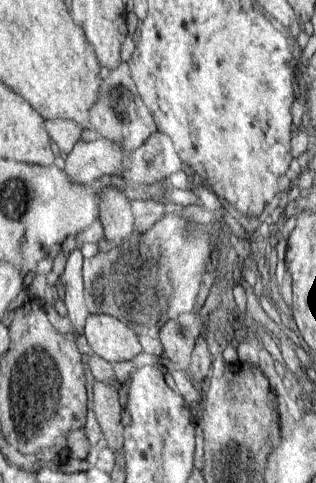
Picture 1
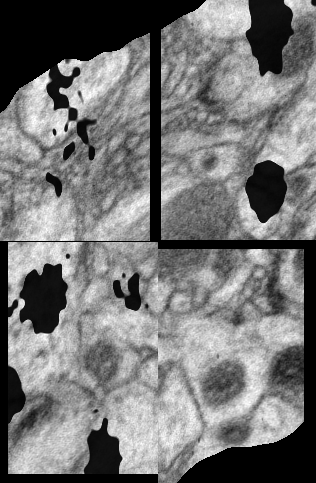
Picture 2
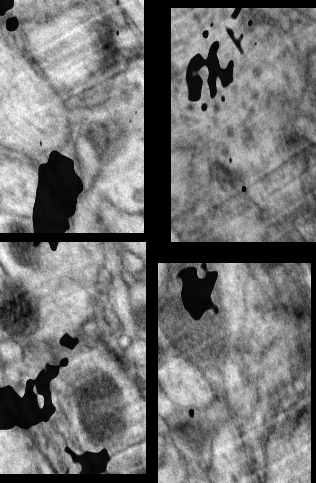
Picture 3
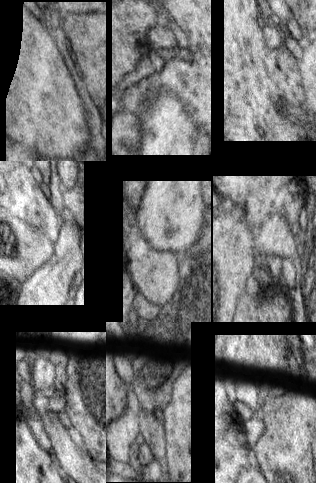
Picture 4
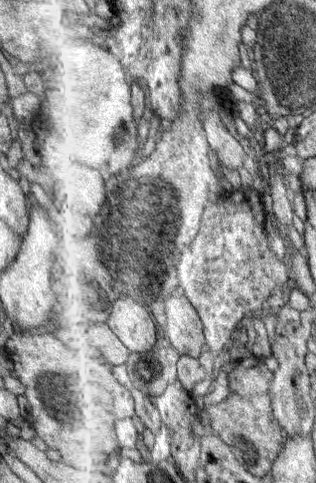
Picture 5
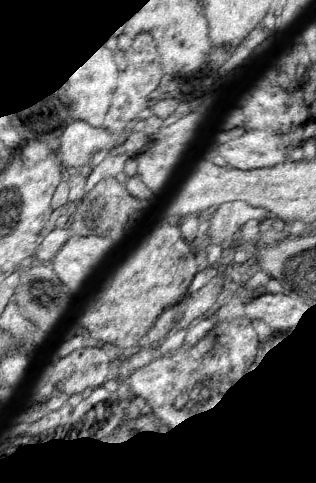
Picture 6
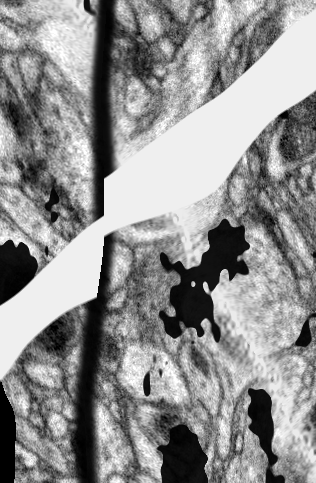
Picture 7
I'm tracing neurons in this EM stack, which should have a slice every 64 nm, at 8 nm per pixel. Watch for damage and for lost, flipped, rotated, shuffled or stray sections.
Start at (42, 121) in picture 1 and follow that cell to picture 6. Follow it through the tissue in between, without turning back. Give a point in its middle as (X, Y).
(139, 79)

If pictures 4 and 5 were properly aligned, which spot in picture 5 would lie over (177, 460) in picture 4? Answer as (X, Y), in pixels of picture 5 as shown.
(178, 449)

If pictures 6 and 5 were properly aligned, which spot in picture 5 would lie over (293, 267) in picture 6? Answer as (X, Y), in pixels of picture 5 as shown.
(280, 99)

